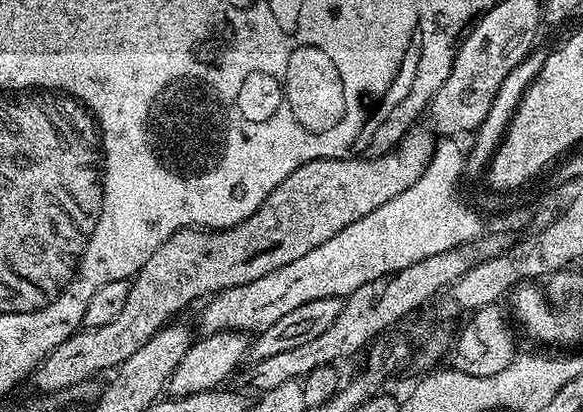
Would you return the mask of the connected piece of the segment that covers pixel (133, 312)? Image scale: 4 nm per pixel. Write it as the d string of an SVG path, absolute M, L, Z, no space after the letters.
M421 125L410 126L403 138L393 146L393 150L384 151L382 155L370 159L316 159L299 165L299 169L287 176L267 196L263 205L239 225L225 227L221 231L199 227L184 227L182 231L176 231L174 235L167 237L167 241L163 241L163 245L159 245L159 249L155 249L155 253L151 253L147 265L143 265L141 272L130 282L127 305L123 305L119 317L115 317L111 325L82 329L67 337L63 345L59 345L50 355L45 356L44 361L36 367L31 376L31 383L41 391L65 391L68 387L99 374L100 371L112 372L120 367L123 361L127 361L131 353L143 349L143 345L147 345L147 341L151 341L151 337L155 337L155 333L170 320L180 316L177 314L188 303L201 298L204 300L216 295L218 291L226 291L236 285L245 285L248 281L258 280L259 277L282 268L283 265L291 264L325 241L329 241L347 225L379 209L379 205L387 205L391 197L399 197L403 189L411 189L411 185L415 185L415 181L423 177L427 165L431 165L439 142L438 136L428 126L417 126Z

